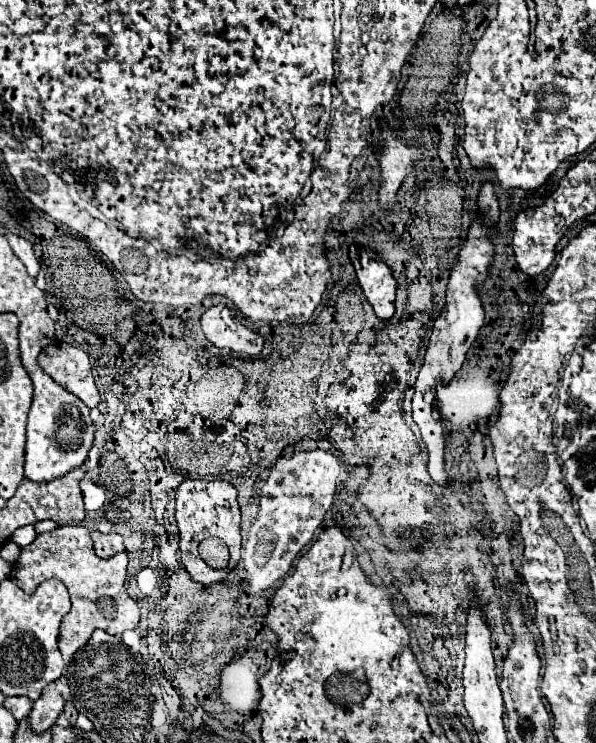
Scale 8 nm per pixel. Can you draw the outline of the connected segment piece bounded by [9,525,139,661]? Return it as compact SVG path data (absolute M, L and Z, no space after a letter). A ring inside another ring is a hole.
M63 525L53 531L37 535L37 539L23 547L17 565L9 579L25 593L33 593L41 581L59 579L71 595L71 611L61 619L59 627L59 651L65 661L87 643L95 629L103 629L111 635L119 635L127 629L135 629L139 623L139 607L125 591L127 553L117 553L109 559L101 559L93 551L89 531L81 525Z

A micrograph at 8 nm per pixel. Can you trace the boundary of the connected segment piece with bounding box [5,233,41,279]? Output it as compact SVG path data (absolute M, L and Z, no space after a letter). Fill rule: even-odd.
M5 233L5 237L9 239L9 245L11 245L13 253L15 253L15 255L21 259L21 263L27 267L27 273L35 279L35 277L39 275L39 271L41 271L41 265L39 265L37 257L35 257L33 245L31 245L27 239L23 239L23 237L19 237L19 235L13 235L13 233Z

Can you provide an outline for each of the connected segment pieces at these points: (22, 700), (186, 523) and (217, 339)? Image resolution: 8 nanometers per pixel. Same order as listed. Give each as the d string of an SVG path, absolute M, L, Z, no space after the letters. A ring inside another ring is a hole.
M7 697L3 707L5 707L5 709L9 709L17 721L21 721L21 719L25 719L25 717L27 717L27 713L31 711L33 701L29 701L27 697Z
M183 481L177 487L177 525L179 525L179 547L181 561L193 581L201 585L221 583L229 571L241 559L241 506L238 503L238 491L227 481ZM205 537L219 537L225 541L231 553L231 561L225 569L211 569L197 553L197 545Z
M225 305L209 307L201 315L201 327L205 337L217 347L247 355L257 355L263 349L263 337L257 331L245 327L241 317Z

